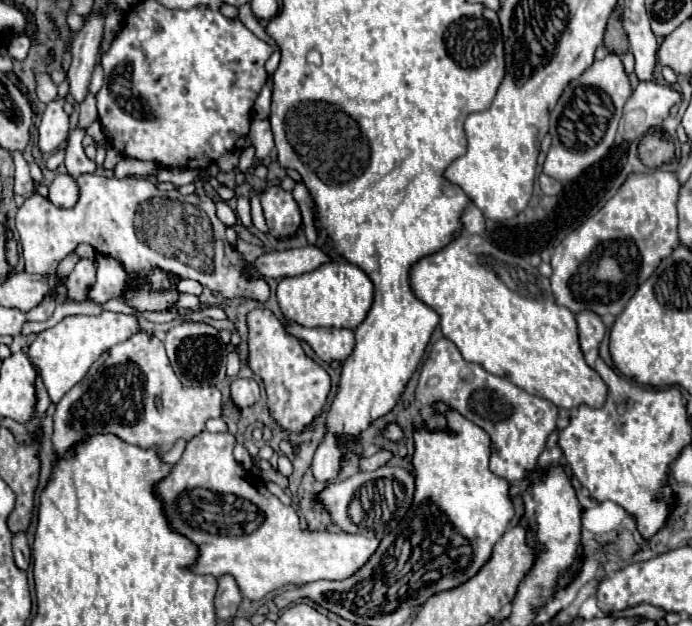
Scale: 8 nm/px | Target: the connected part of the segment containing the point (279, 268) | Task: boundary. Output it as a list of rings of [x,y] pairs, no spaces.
[[[308,245],[302,249],[264,253],[254,261],[254,269],[264,279],[270,279],[270,277],[278,279],[278,277],[290,277],[290,275],[312,271],[326,261],[330,261],[326,253],[322,253],[318,247]]]

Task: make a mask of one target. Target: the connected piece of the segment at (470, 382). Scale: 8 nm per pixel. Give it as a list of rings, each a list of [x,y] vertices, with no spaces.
[[[440,339],[432,345],[428,359],[424,361],[420,381],[416,387],[416,401],[420,405],[420,417],[432,431],[452,433],[448,427],[446,415],[434,409],[434,403],[440,401],[448,409],[458,411],[462,417],[482,427],[492,439],[492,457],[490,471],[498,477],[504,477],[510,483],[510,497],[520,497],[528,485],[536,459],[544,449],[548,435],[556,429],[558,407],[548,399],[534,397],[524,389],[516,387],[504,377],[484,371],[480,365],[468,363],[462,359],[458,347],[450,339]]]

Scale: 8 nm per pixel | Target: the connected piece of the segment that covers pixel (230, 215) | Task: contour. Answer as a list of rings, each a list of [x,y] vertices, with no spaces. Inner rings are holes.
[[[219,200],[215,202],[218,218],[226,225],[233,227],[237,222],[236,214],[230,209],[226,202]]]

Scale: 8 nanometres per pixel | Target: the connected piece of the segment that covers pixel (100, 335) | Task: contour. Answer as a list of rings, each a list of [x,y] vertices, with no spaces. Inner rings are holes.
[[[102,311],[98,317],[90,315],[72,315],[62,319],[52,329],[38,333],[34,343],[30,345],[28,357],[42,369],[42,379],[52,403],[58,403],[78,381],[84,379],[90,365],[110,347],[120,341],[126,341],[130,335],[138,331],[138,323],[134,315],[110,313]]]

